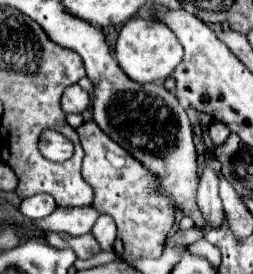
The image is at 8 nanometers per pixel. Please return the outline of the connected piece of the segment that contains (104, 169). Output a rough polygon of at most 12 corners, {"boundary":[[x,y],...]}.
{"boundary":[[93,120],[77,134],[91,206],[115,252],[159,258],[177,208],[161,182]]}

